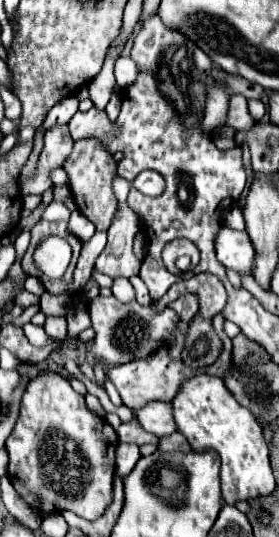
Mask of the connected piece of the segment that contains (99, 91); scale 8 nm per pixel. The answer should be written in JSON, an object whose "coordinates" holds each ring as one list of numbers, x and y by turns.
{"coordinates":[[124,44,116,46,114,54,106,56,100,74,90,84,90,100,92,100,96,110,104,110,108,100,110,100,110,92,112,92,112,86,114,86,114,62,122,54,122,46]]}

